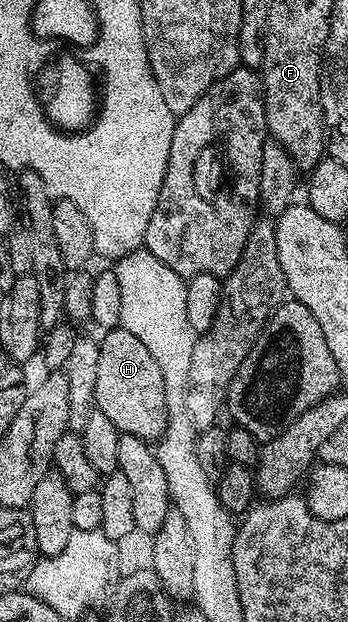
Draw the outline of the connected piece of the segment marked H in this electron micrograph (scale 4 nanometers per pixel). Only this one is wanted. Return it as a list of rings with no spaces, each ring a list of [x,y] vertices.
[[[123,329],[104,331],[103,337],[99,342],[99,373],[95,379],[95,406],[96,409],[103,412],[103,416],[107,416],[107,420],[111,420],[111,424],[115,424],[115,428],[123,434],[131,436],[139,436],[139,440],[153,444],[160,438],[167,426],[167,396],[163,392],[163,372],[159,372],[159,364],[155,364],[155,359],[151,356],[151,352],[147,352],[147,347],[139,341],[139,336],[131,336],[131,332]]]

